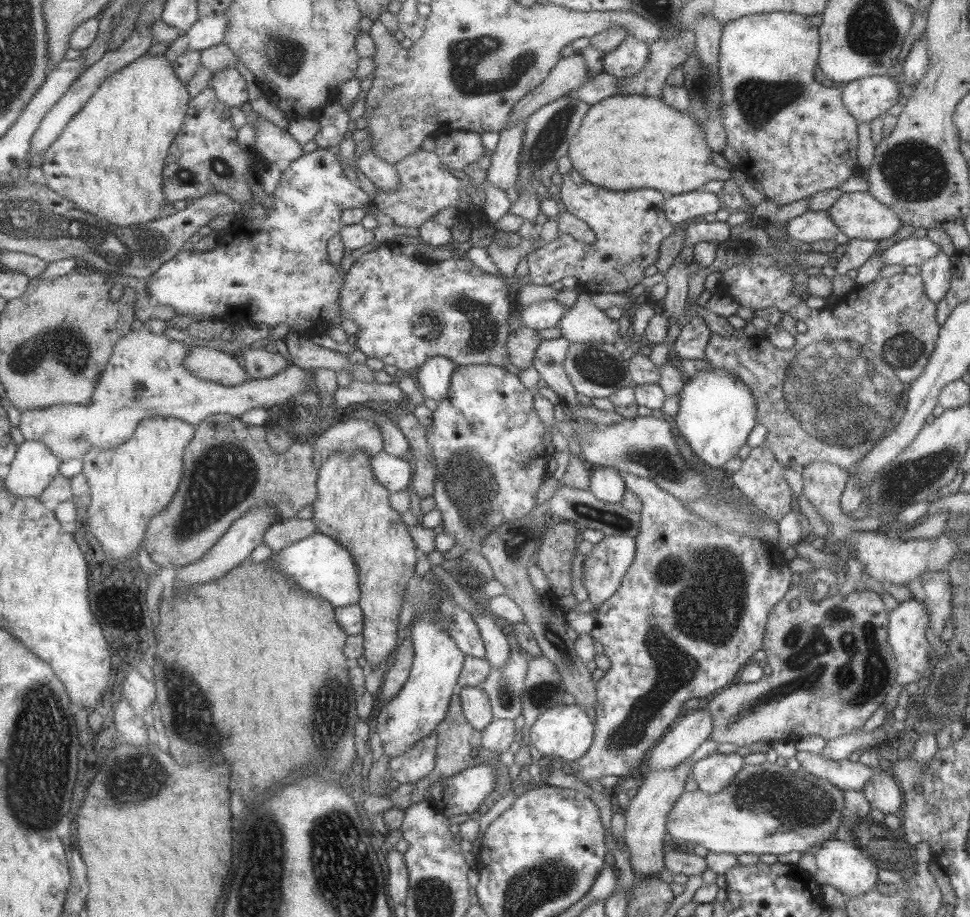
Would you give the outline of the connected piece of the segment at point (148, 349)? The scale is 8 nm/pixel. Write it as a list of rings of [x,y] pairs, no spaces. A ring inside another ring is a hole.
[[[143,328],[133,331],[116,344],[112,360],[101,375],[90,404],[61,404],[29,410],[21,414],[19,429],[25,440],[43,442],[61,462],[69,462],[75,458],[84,460],[92,448],[111,450],[127,442],[146,418],[172,416],[196,427],[213,414],[237,417],[253,408],[269,410],[306,388],[318,392],[306,369],[291,364],[271,378],[250,381],[237,388],[221,388],[221,385],[201,380],[190,370],[185,370],[182,358],[189,347],[163,333],[157,335]]]

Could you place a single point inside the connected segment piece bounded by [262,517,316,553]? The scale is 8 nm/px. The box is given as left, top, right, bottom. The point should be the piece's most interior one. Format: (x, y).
(280, 534)

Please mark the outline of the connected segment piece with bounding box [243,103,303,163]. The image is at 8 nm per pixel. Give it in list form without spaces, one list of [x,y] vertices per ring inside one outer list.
[[[248,105],[243,107],[247,115],[257,117],[257,122],[253,124],[255,144],[253,152],[259,154],[267,163],[275,163],[278,160],[286,160],[291,163],[303,156],[302,146],[299,145],[285,130],[267,122],[259,114],[252,114],[248,110]]]

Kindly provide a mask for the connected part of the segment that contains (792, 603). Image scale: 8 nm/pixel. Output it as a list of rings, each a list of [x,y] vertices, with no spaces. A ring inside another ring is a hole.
[[[795,577],[781,600],[777,602],[776,606],[773,606],[769,616],[767,616],[761,649],[765,652],[767,661],[771,665],[771,675],[762,677],[757,682],[739,682],[733,684],[733,686],[729,685],[706,699],[704,705],[712,716],[712,731],[709,735],[709,740],[713,740],[717,745],[732,743],[737,747],[749,746],[751,743],[763,740],[770,743],[789,743],[791,740],[797,742],[802,737],[809,737],[810,735],[819,736],[827,741],[831,740],[831,738],[839,738],[839,736],[843,736],[842,734],[847,734],[853,729],[861,728],[865,724],[865,720],[881,705],[885,698],[885,693],[895,684],[897,673],[897,661],[895,661],[894,654],[887,642],[888,612],[881,601],[881,597],[874,591],[851,591],[846,596],[837,594],[825,596],[823,599],[815,601],[811,599],[812,592],[812,583],[807,583],[803,577]]]

